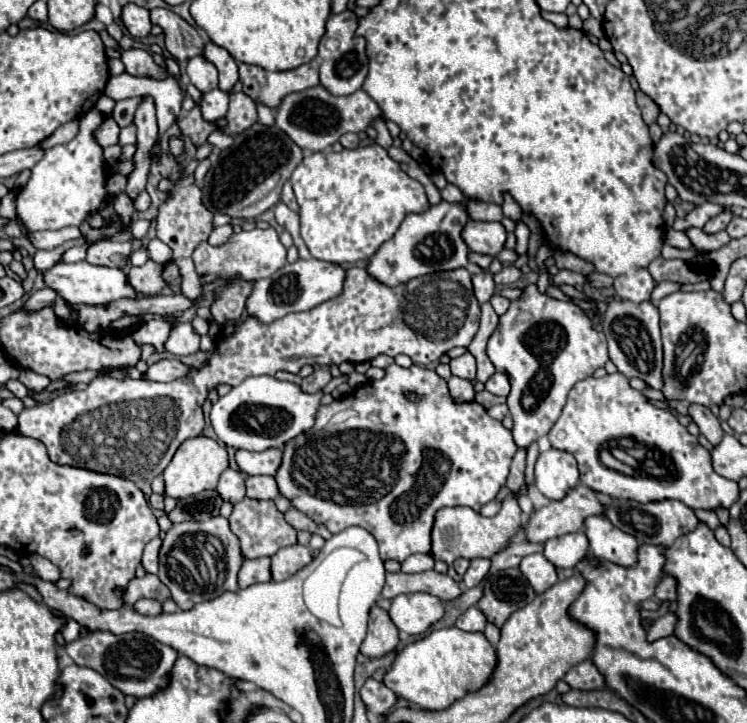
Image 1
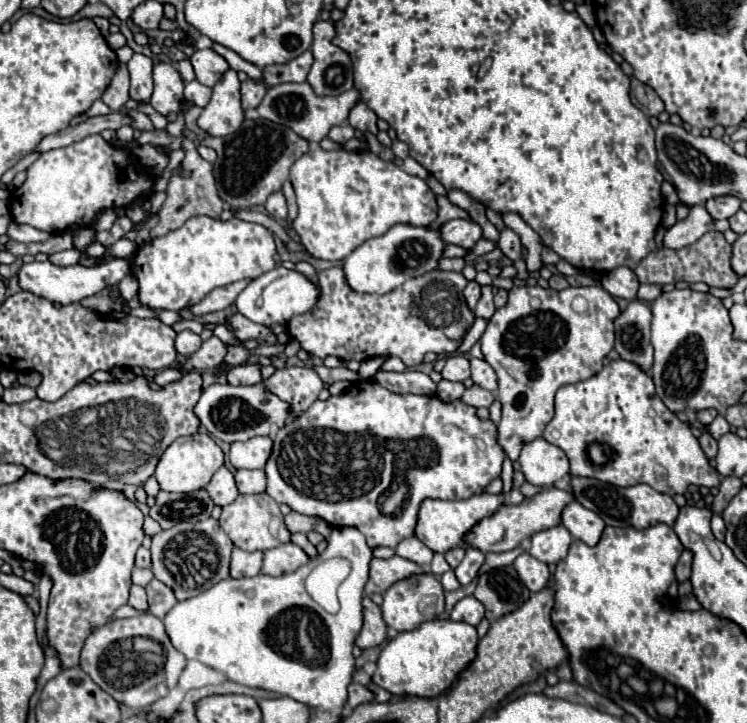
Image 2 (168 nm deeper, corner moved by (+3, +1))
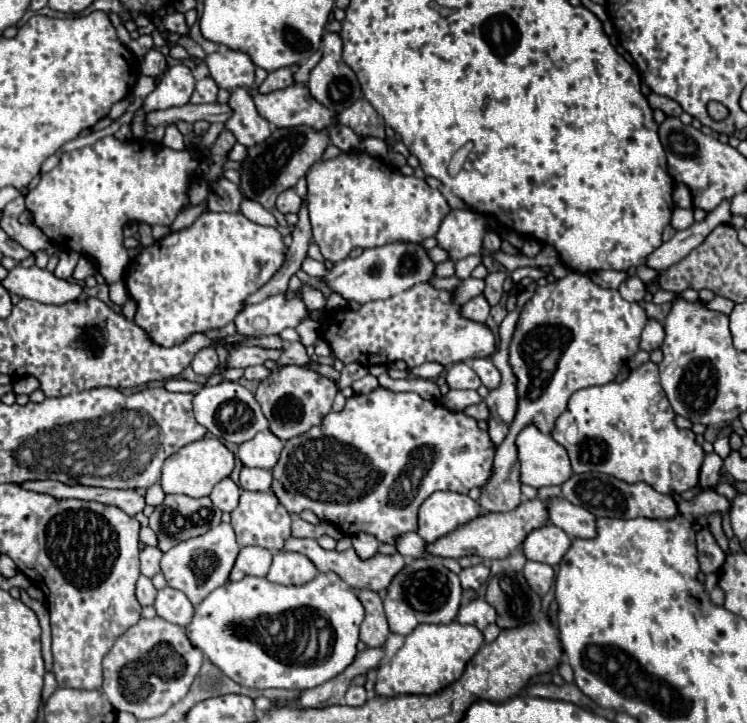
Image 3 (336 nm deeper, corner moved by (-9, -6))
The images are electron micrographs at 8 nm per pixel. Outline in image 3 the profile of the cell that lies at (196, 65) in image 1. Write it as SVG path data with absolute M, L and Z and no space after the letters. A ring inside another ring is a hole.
M226 51L224 55L212 53L206 57L210 77L220 89L236 89L254 85L254 63L242 51Z

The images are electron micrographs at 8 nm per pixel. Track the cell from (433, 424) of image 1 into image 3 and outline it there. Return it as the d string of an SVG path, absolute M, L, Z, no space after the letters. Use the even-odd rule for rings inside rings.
M378 387L368 395L352 395L350 399L346 399L346 407L340 413L330 411L324 421L316 427L312 427L310 431L306 431L304 435L292 437L284 443L284 451L276 463L276 467L272 469L274 475L274 483L272 483L272 491L276 493L276 497L280 499L280 503L290 511L290 513L300 513L304 509L310 509L318 519L328 521L332 525L336 525L344 535L356 535L360 531L374 535L380 543L390 543L396 545L396 541L410 533L416 531L418 527L418 519L416 519L416 511L420 509L420 503L424 503L424 499L428 499L428 495L432 495L434 491L456 491L456 493L468 493L472 487L484 487L484 483L488 483L488 475L492 475L492 455L496 453L496 447L492 447L492 439L488 439L488 431L482 431L478 427L478 421L468 417L466 413L458 411L448 411L440 401L428 401L422 399L418 393L394 393L390 389Z

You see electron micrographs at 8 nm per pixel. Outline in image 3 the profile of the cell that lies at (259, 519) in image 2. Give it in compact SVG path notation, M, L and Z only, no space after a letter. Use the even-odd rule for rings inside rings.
M242 491L238 507L232 511L232 527L236 531L236 539L240 547L258 545L270 551L282 551L284 543L292 537L290 525L292 525L292 515L280 505L280 501L272 491L268 493Z

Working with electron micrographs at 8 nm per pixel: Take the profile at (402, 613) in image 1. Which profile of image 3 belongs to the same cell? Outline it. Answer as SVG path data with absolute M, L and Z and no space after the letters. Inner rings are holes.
M412 559L392 579L384 599L384 611L392 633L408 635L420 623L452 623L462 601L462 585L456 573L448 571L440 559Z

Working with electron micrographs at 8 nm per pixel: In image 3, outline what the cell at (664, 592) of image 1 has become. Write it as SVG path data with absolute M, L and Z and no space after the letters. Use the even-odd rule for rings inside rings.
M702 527L696 533L696 545L698 545L698 563L700 563L700 571L704 575L708 573L716 573L720 569L720 565L726 559L726 553L722 553L722 549L718 547L716 539L712 537L712 533L708 531L708 527Z

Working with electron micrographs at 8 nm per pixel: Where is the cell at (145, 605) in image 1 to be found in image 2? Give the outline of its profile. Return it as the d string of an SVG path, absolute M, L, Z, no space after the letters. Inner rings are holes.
M132 584L128 604L130 604L130 606L134 606L136 610L146 610L146 608L148 608L148 602L146 602L146 590L144 590L142 586Z

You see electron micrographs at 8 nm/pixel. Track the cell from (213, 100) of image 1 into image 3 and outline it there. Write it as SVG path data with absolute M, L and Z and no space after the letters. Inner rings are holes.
M204 77L196 83L196 89L192 93L190 103L214 103L218 95L218 87L212 77Z

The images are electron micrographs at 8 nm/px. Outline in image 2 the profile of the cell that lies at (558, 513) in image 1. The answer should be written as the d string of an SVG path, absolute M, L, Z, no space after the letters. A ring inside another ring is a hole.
M544 488L536 496L524 498L518 506L502 504L492 516L482 518L464 534L464 544L470 548L478 548L482 552L512 550L516 546L520 546L522 540L530 538L532 532L540 532L540 528L552 528L552 526L560 524L560 508L564 508L564 504L568 504L568 502L572 502L572 496L568 496L568 490Z

